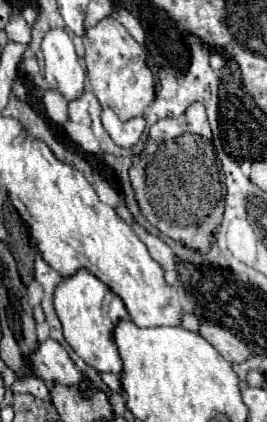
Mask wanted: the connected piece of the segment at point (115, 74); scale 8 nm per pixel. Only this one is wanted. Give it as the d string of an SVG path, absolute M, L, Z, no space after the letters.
M103 18L83 36L85 44L85 64L87 76L93 88L93 94L101 102L101 106L111 108L119 120L131 120L137 116L145 116L147 106L155 98L155 80L147 66L143 46L125 30L121 22L115 18Z

